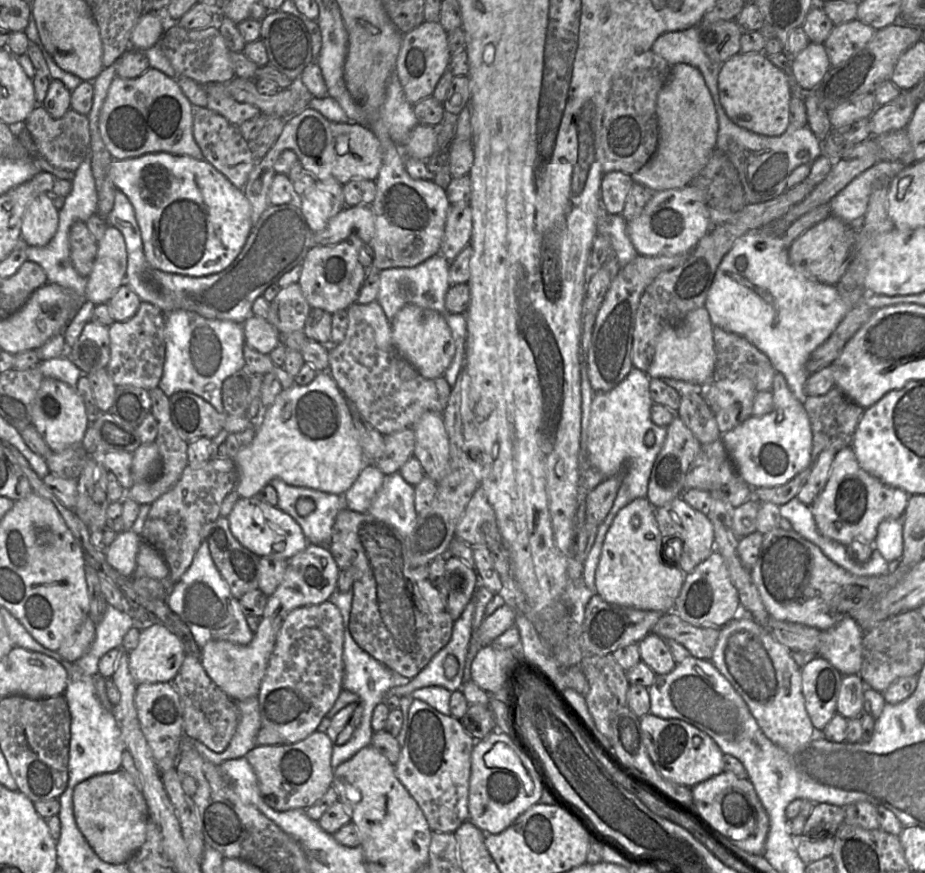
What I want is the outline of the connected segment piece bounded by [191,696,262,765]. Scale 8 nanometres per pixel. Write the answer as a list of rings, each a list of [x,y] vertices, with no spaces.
[[[258,696],[236,703],[239,710],[238,725],[224,751],[214,752],[199,741],[191,741],[198,753],[215,765],[220,765],[227,760],[242,758],[257,746],[256,737],[262,727]]]

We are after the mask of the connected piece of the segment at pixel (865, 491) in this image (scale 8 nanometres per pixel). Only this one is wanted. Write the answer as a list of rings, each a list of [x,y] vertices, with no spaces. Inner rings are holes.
[[[849,446],[836,452],[825,488],[810,507],[823,536],[844,546],[854,540],[873,544],[879,524],[885,519],[900,519],[909,496],[905,490],[889,486],[865,471]]]

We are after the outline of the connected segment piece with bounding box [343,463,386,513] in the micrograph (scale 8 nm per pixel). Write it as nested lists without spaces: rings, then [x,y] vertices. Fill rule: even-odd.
[[[366,463],[356,481],[343,494],[346,508],[357,513],[368,513],[385,477],[374,463]]]

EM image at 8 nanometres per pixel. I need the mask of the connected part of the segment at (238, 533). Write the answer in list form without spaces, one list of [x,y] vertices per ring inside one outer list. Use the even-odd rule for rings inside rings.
[[[240,497],[227,518],[233,536],[259,557],[271,556],[290,560],[309,544],[301,527],[290,515],[256,497]]]

